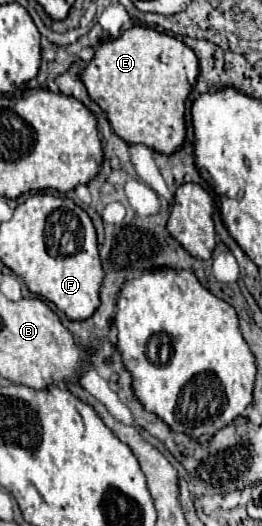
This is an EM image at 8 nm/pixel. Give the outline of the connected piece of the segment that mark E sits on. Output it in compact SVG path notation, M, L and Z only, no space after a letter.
M133 26L119 38L105 38L95 46L93 60L81 72L89 98L107 114L111 128L127 144L145 144L161 154L173 154L185 140L185 100L199 74L199 64L189 46L175 36L145 26Z

